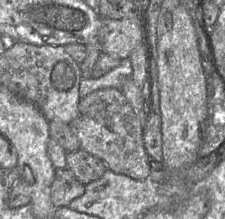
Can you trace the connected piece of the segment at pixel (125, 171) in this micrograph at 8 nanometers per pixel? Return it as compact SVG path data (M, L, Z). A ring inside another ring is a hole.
M117 88L99 89L81 98L78 105L78 114L69 123L73 133L79 140L80 149L102 160L112 172L135 180L147 180L150 176L149 157L143 143L144 124L145 116L137 113L122 91Z

